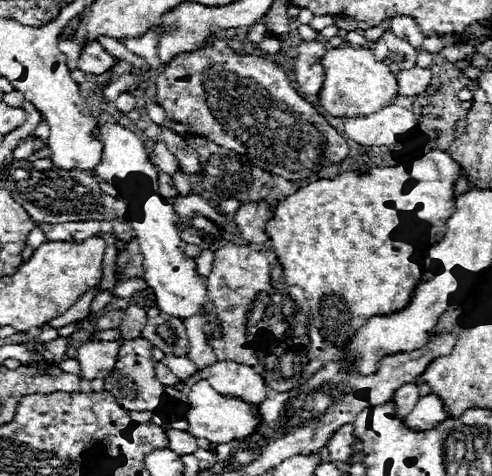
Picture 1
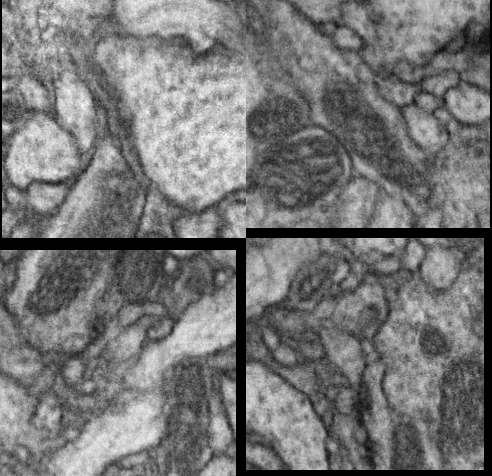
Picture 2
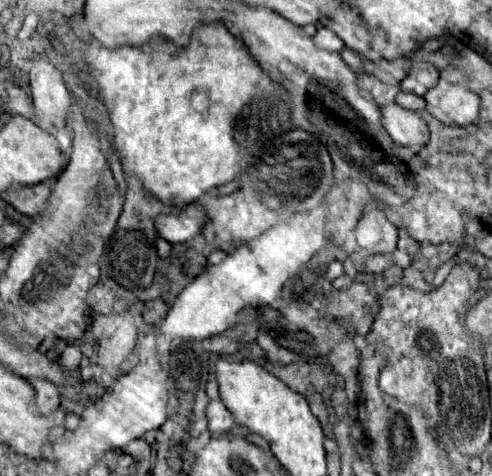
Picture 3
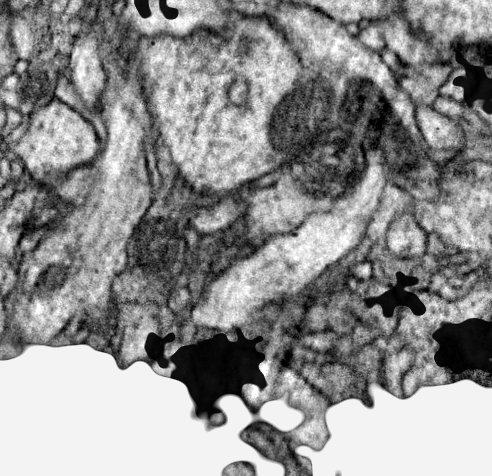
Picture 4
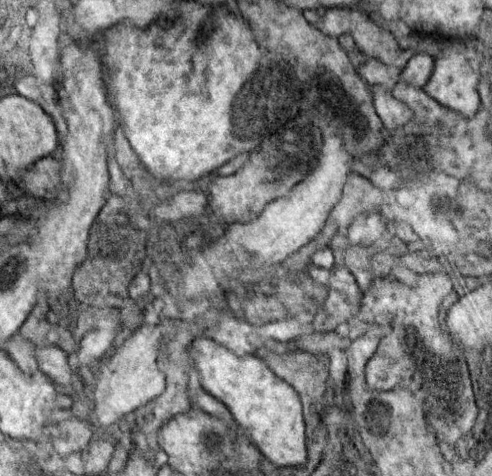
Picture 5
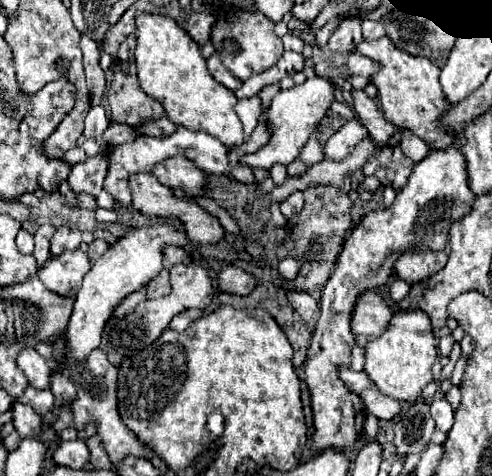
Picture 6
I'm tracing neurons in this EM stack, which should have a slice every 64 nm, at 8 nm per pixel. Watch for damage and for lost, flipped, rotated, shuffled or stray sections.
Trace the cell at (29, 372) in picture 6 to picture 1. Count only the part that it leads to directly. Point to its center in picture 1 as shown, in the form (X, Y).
(292, 472)

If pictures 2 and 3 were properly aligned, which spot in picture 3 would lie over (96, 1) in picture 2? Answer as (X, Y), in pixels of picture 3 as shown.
(71, 0)

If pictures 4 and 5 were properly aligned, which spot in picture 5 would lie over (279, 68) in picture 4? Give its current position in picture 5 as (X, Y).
(237, 57)

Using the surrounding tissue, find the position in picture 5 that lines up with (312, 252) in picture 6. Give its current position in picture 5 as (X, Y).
(115, 237)

